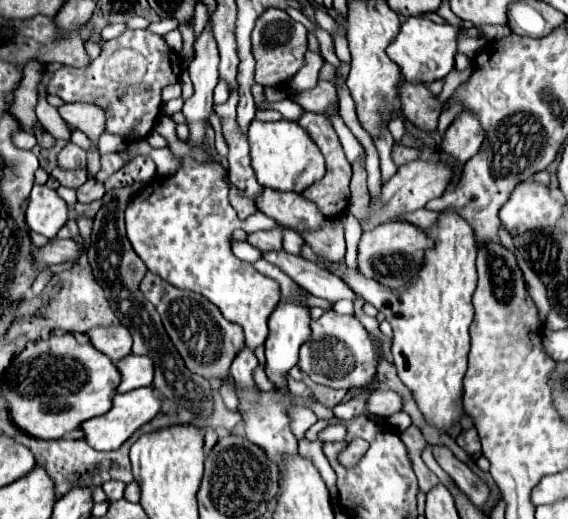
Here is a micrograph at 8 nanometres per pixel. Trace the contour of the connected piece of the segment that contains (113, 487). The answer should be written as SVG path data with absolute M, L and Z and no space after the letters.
M108 481L108 483L102 485L102 489L104 489L106 495L108 495L108 501L122 499L122 497L124 497L124 487L126 487L126 483L120 483L120 481Z

